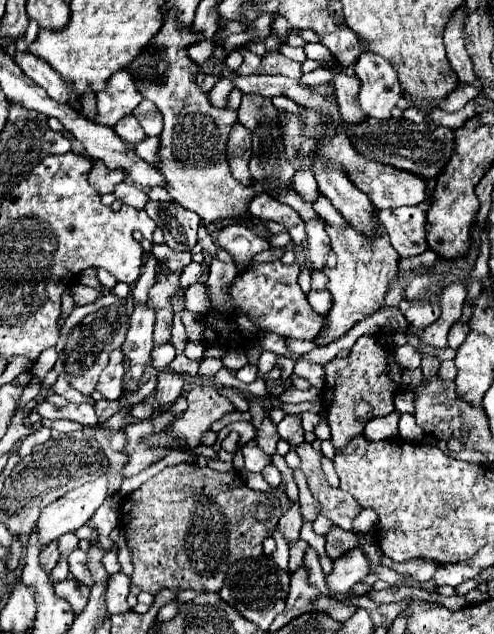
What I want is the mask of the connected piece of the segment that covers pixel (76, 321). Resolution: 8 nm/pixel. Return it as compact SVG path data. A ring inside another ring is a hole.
M94 303L84 307L74 307L56 343L58 361L54 369L58 371L58 375L66 377L66 381L74 389L78 389L82 395L88 397L94 391L100 373L106 369L110 353L122 345L126 331L130 327L128 323L130 317L126 309L94 309Z

